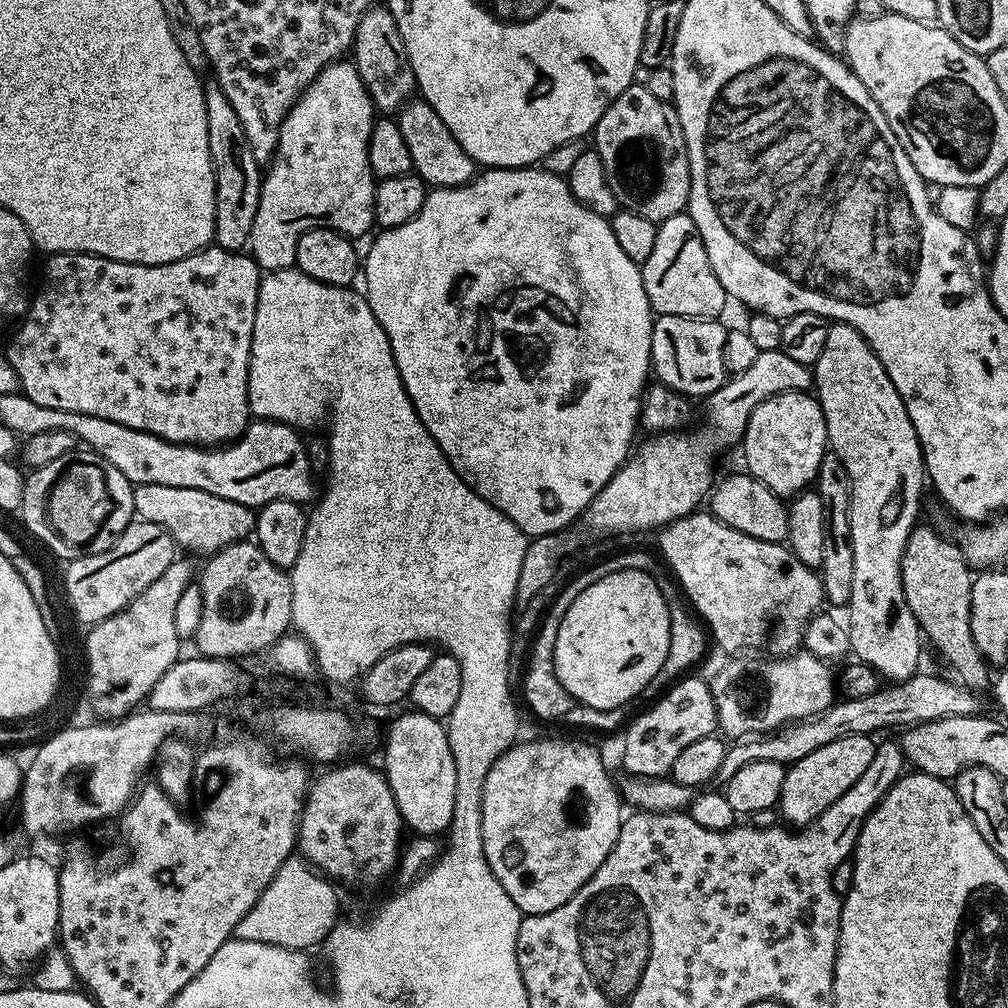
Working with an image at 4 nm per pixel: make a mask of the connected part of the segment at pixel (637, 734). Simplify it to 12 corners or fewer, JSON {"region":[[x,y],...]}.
{"region":[[684,680],[624,736],[624,772],[664,778],[717,731],[709,681]]}

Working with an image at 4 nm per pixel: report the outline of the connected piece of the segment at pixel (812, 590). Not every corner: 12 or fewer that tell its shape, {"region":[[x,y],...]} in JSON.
{"region":[[697,510],[655,533],[728,654],[791,656],[823,579]]}

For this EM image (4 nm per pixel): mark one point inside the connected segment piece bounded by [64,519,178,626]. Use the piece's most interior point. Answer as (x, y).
(99, 586)

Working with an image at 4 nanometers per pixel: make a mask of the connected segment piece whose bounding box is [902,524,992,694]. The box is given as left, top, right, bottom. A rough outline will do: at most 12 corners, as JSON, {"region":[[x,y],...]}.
{"region":[[923,524],[902,556],[921,633],[974,693],[991,689],[970,629],[963,549]]}

